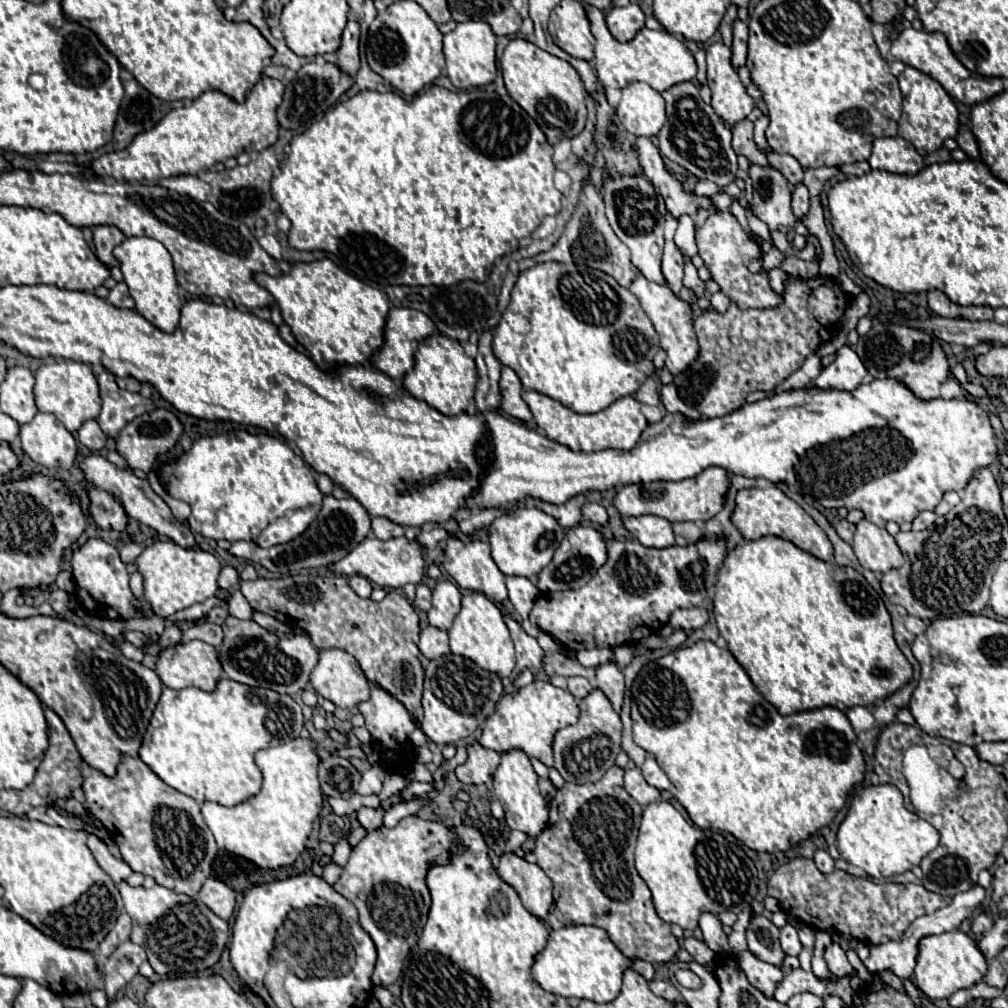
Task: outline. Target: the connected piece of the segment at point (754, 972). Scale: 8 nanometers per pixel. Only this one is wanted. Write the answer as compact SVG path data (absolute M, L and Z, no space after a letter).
M749 950L735 954L735 960L739 964L739 968L745 972L747 980L761 990L765 996L771 998L771 994L775 992L775 986L783 980L783 972L779 966L763 962L759 958L755 958Z

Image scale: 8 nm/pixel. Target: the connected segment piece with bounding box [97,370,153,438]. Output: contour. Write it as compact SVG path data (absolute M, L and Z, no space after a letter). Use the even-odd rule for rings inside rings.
M109 370L101 372L97 376L97 382L99 396L103 402L97 422L107 436L117 438L119 430L123 430L123 426L131 422L131 418L145 414L147 410L153 410L153 402L149 398L143 398L141 394L133 394L129 390L121 390L115 384L115 376Z

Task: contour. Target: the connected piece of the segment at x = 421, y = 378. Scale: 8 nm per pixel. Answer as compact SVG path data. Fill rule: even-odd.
M433 332L417 344L413 368L403 376L403 386L411 396L425 400L429 406L437 408L447 416L455 416L467 410L475 394L475 384L477 368L473 358L465 354L463 346L457 340L451 340L441 332Z

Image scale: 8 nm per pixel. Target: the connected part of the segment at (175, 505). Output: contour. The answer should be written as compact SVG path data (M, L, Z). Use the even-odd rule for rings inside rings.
M133 470L133 472L139 474L139 478L147 478L147 480L151 482L151 488L163 498L163 501L171 509L173 516L181 523L186 523L191 514L191 507L187 503L171 498L171 496L163 490L163 486L159 486L159 478L155 478L153 472L149 472L149 474L145 474L145 472L141 472L141 470Z

